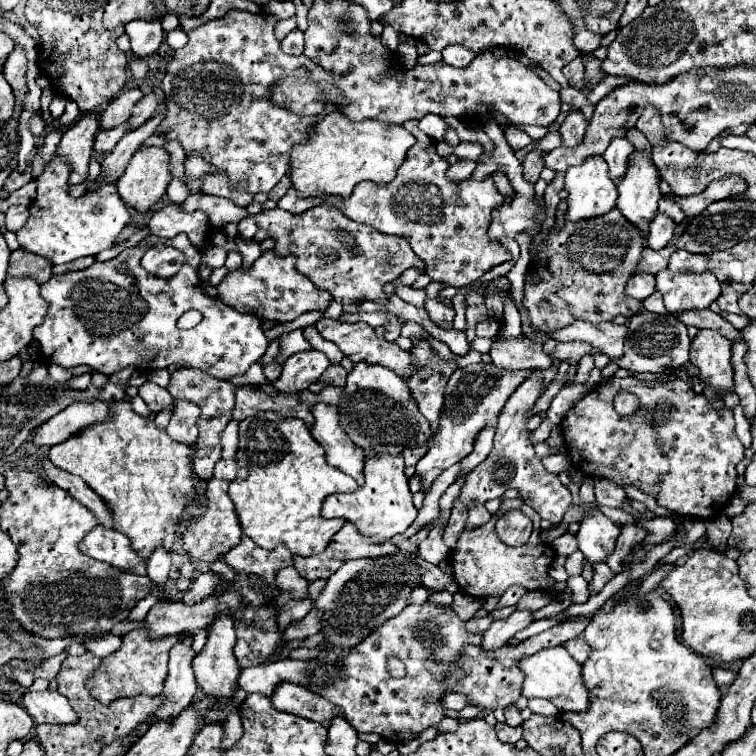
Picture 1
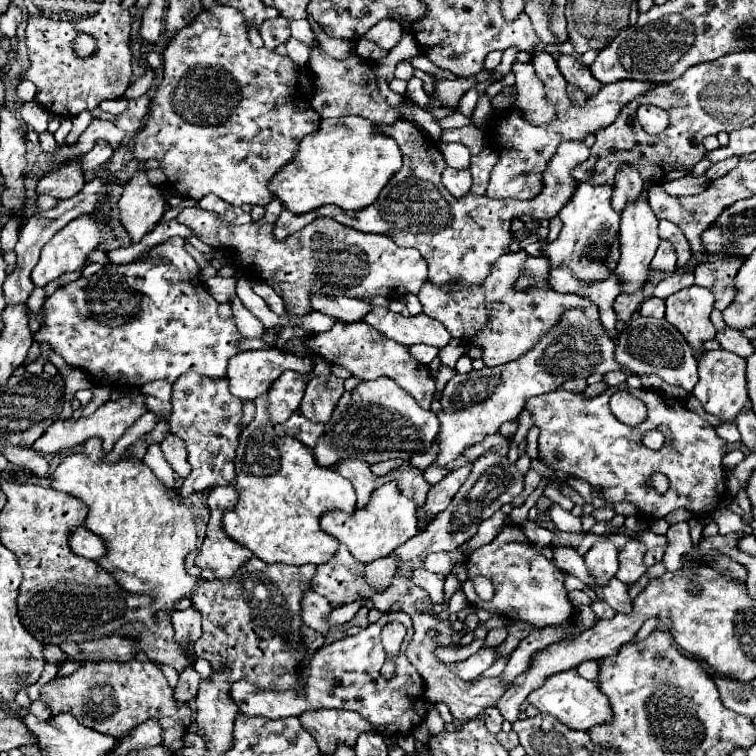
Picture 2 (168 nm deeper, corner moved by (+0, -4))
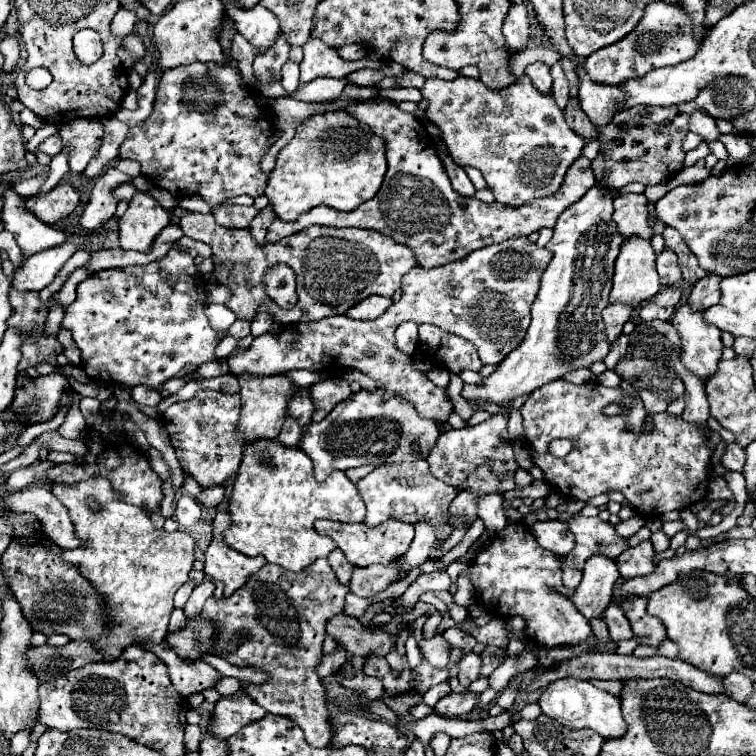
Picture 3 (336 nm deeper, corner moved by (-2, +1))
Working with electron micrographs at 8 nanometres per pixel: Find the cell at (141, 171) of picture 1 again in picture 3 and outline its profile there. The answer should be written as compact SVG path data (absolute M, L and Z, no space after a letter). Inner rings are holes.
M140 192L132 198L126 214L120 218L120 248L144 252L152 246L152 238L156 238L168 224L168 212L164 212L152 196Z

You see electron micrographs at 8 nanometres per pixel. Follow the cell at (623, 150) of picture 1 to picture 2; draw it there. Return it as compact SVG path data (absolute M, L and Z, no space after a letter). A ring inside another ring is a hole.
M624 163L616 173L614 193L612 193L612 207L616 211L622 211L626 201L636 199L642 189L644 189L642 187L642 177L638 175L638 169L630 167L630 163Z

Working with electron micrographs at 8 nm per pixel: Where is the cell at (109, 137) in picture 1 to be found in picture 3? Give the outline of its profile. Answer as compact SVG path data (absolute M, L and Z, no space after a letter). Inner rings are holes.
M76 118L58 128L62 150L68 154L72 172L82 172L86 164L96 156L104 134L99 119Z

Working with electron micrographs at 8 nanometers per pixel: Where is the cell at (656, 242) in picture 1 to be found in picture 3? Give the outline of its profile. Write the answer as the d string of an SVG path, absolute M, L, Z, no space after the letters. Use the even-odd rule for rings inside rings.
M664 250L658 260L656 260L656 270L660 274L660 284L662 286L674 286L682 280L682 272L678 266L678 258L674 250Z

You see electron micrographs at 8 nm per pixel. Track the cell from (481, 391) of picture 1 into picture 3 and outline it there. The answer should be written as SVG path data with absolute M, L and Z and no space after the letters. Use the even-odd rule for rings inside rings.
M594 186L560 214L554 226L554 236L546 246L554 252L554 258L542 274L526 338L502 360L494 374L484 378L484 384L464 384L462 396L474 410L480 410L480 406L474 404L472 398L512 408L514 398L530 394L532 390L562 378L566 372L588 368L592 362L606 358L610 344L604 336L602 310L608 306L614 260L622 246L622 236L616 230L612 212L612 194L602 194L602 190Z

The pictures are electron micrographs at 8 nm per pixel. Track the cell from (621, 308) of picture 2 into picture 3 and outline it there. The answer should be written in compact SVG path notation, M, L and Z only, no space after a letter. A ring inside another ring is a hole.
M610 304L604 312L602 312L602 320L604 320L604 334L608 338L608 342L616 342L618 336L622 334L622 326L632 318L632 308L626 304Z

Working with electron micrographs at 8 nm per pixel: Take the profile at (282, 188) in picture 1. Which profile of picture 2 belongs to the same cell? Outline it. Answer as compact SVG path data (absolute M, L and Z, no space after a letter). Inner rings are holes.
M272 199L264 209L266 209L266 215L264 215L264 221L262 221L262 223L274 223L284 207L282 207L280 199Z

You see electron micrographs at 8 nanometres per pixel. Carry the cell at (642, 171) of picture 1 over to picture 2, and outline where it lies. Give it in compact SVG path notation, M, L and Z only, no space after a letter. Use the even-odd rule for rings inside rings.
M638 197L636 201L626 203L620 219L620 261L616 267L618 279L622 279L622 291L634 293L640 289L648 279L648 267L654 257L654 251L660 243L658 237L658 217L654 217L654 211L650 209L650 203L646 197Z

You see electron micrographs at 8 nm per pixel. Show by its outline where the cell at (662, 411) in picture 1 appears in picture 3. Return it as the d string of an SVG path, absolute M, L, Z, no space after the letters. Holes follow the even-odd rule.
M548 382L548 386L540 386L540 390L534 390L526 404L522 406L522 418L524 418L524 438L530 444L532 450L532 462L542 468L544 480L558 490L566 498L574 500L590 500L592 496L618 490L626 496L626 500L646 518L656 518L660 514L666 514L670 510L684 510L694 506L696 502L706 498L708 482L710 482L710 456L712 450L706 446L706 434L700 426L684 422L680 416L670 416L668 412L652 416L652 426L646 428L646 410L642 406L640 398L630 398L622 394L622 388L606 388L598 382L588 382L582 386L570 384L570 382ZM608 404L620 404L626 408L624 414L618 416L602 416L602 408ZM630 426L632 430L626 432L624 428ZM552 440L570 440L572 452L566 458L556 458L550 454L548 444Z

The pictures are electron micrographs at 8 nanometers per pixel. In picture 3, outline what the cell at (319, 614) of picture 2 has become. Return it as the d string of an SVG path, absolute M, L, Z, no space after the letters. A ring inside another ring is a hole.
M346 614L330 618L326 630L332 638L336 638L338 644L342 644L348 654L357 657L368 658L372 654L384 656L394 646L388 634L376 634L368 626L364 626L358 618Z

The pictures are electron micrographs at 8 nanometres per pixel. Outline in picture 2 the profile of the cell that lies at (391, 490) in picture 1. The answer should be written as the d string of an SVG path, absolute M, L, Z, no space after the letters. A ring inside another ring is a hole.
M394 481L378 487L370 497L370 503L364 509L356 509L346 515L344 511L328 511L320 519L320 527L334 535L340 543L348 547L348 551L362 563L370 563L374 559L390 555L396 547L406 543L410 537L418 533L416 527L416 505L412 499L406 499Z

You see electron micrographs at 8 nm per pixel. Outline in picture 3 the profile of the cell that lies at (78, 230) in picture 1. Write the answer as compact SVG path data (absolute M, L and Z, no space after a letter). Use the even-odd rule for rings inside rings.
M64 242L52 250L44 250L30 256L24 262L24 266L14 274L12 286L20 292L40 292L54 280L58 270L74 252L76 252L74 244Z

